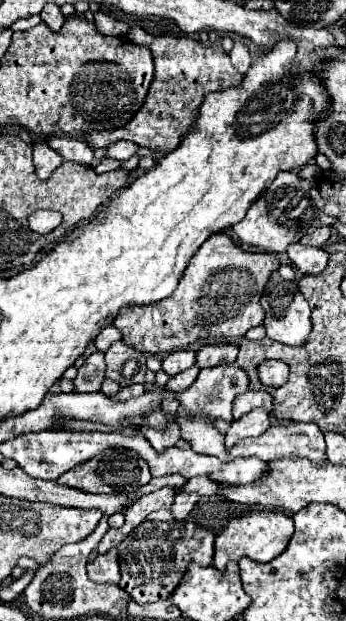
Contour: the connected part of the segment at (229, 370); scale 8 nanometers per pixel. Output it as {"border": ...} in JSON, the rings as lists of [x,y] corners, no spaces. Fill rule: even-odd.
{"border":[[[227,363],[227,365],[201,369],[195,383],[185,391],[175,391],[175,397],[179,405],[191,415],[207,415],[211,419],[223,419],[225,423],[233,423],[233,401],[247,389],[249,389],[249,379],[243,373],[243,369],[239,369],[239,365],[235,363]]]}

